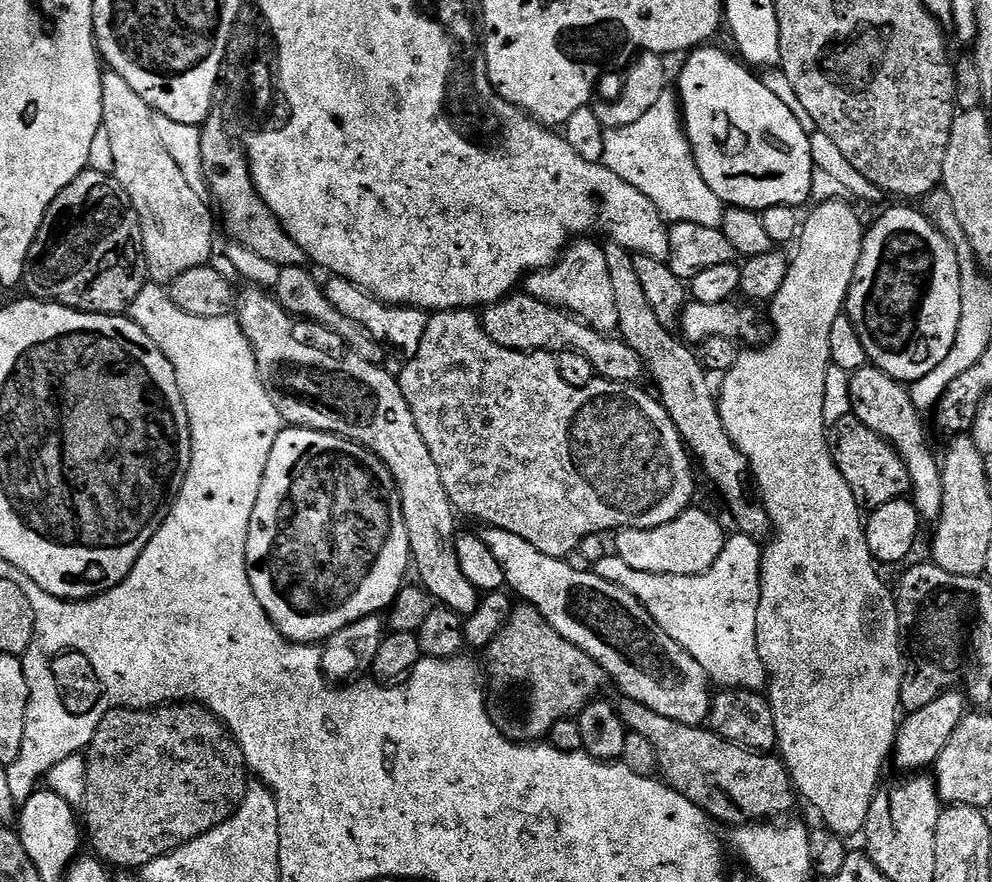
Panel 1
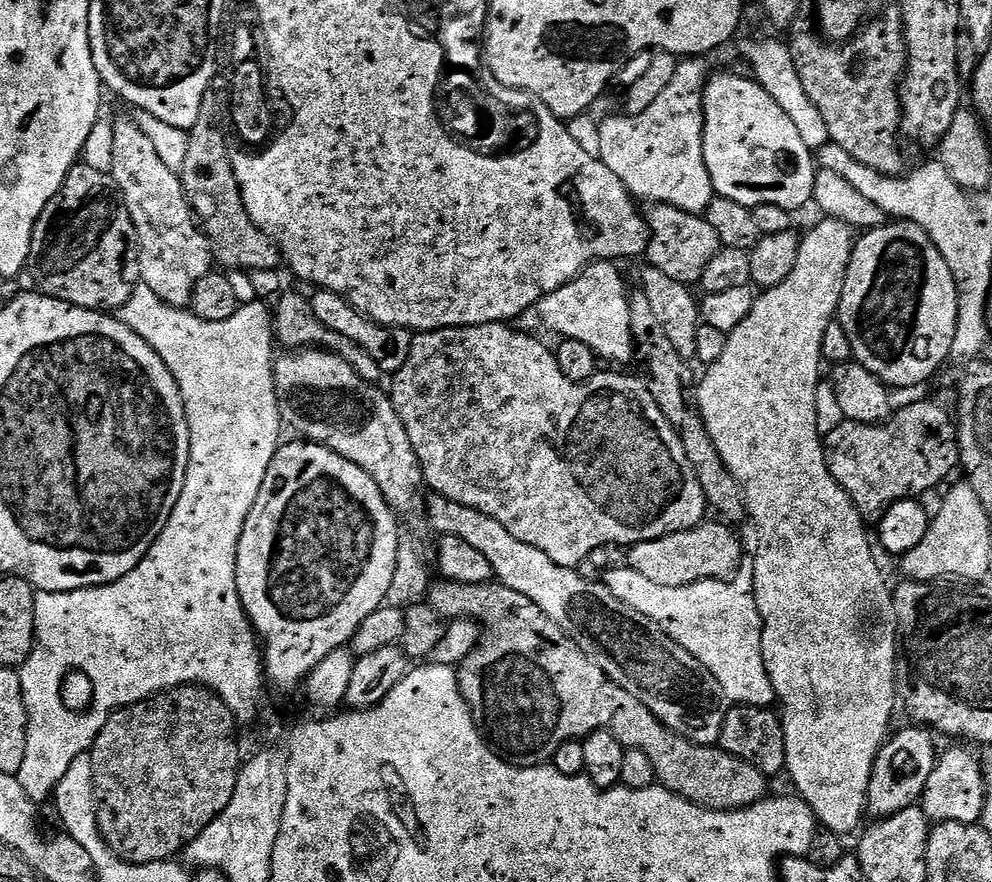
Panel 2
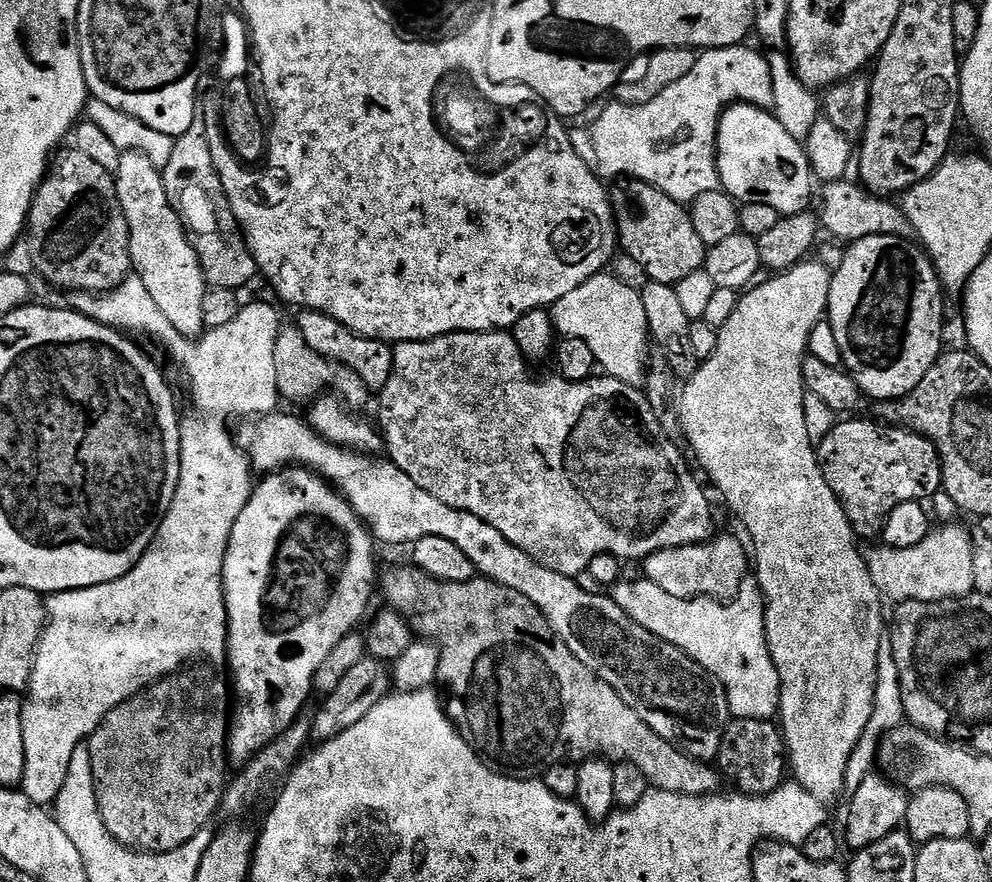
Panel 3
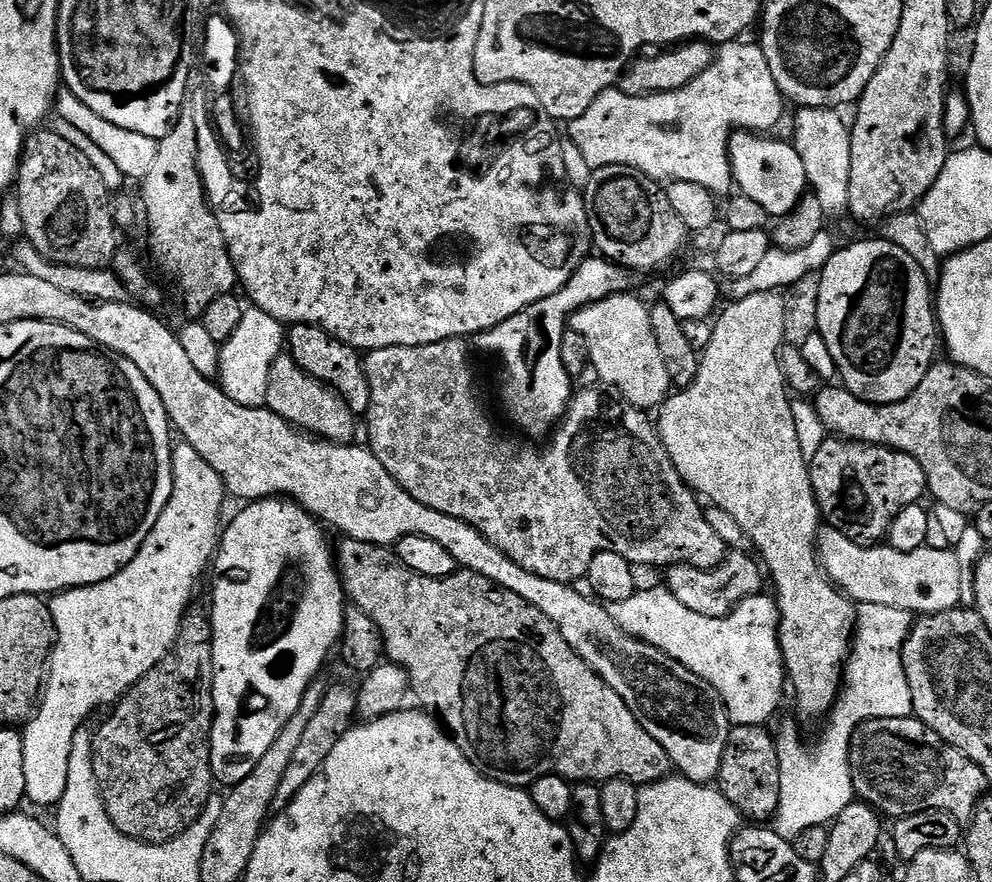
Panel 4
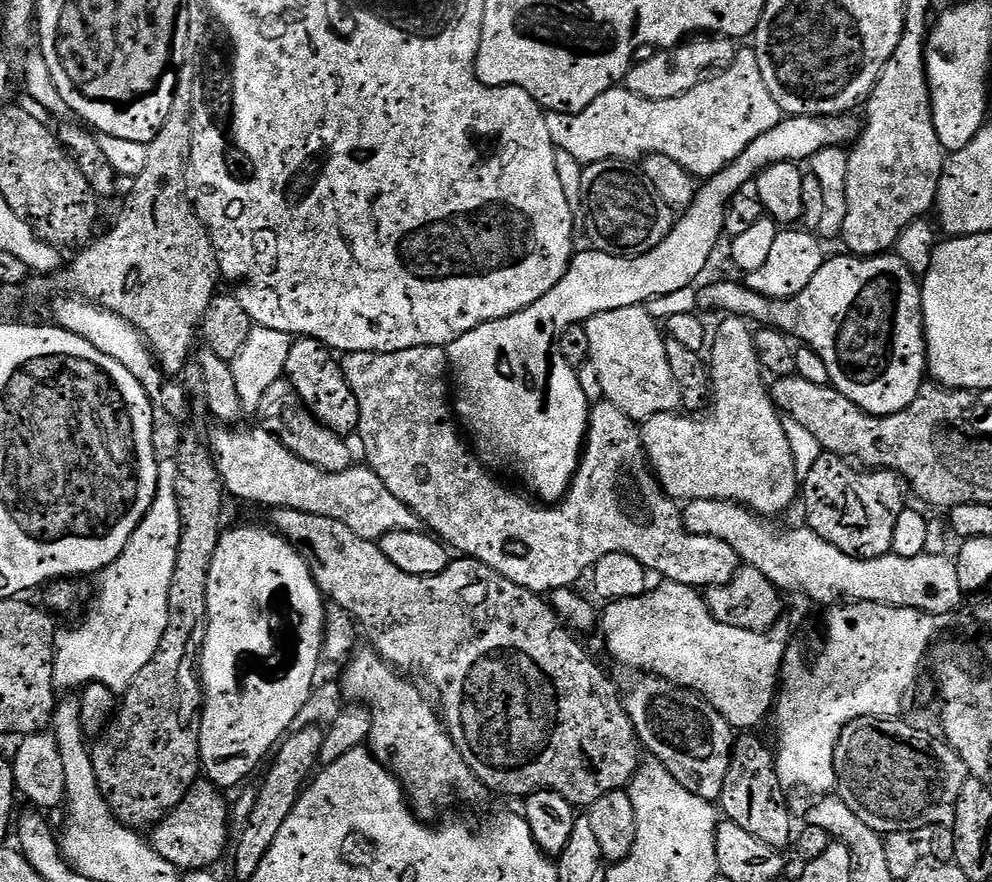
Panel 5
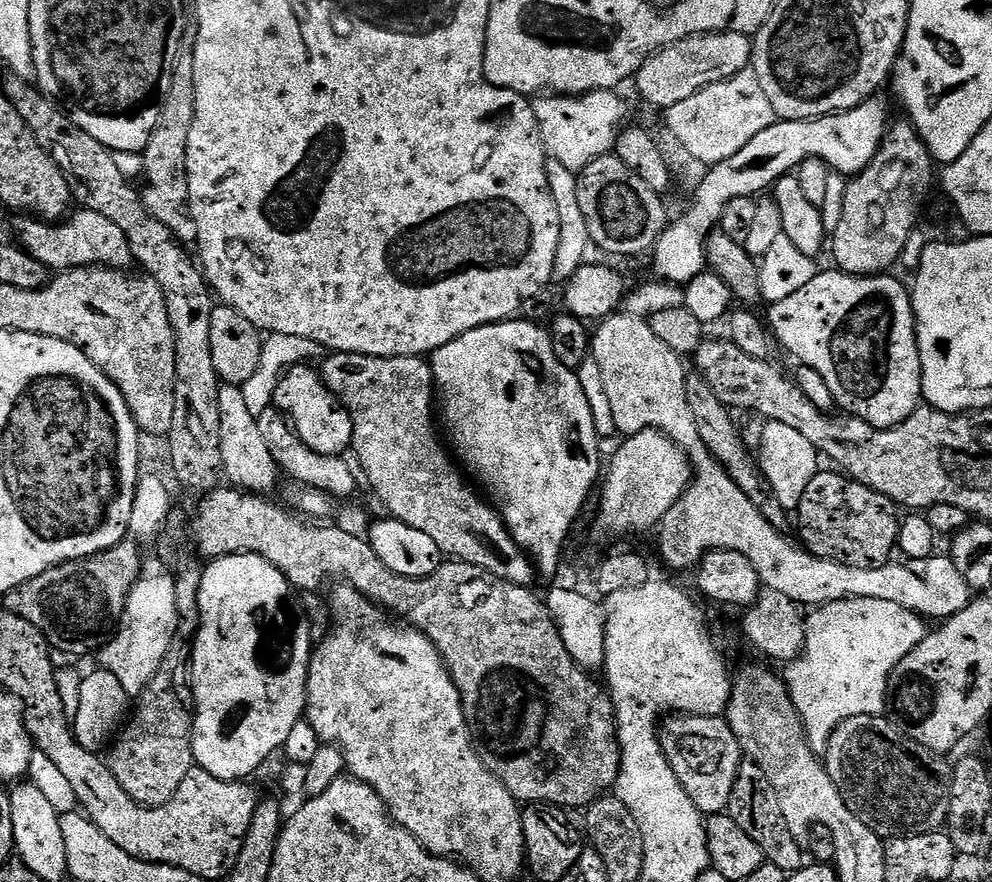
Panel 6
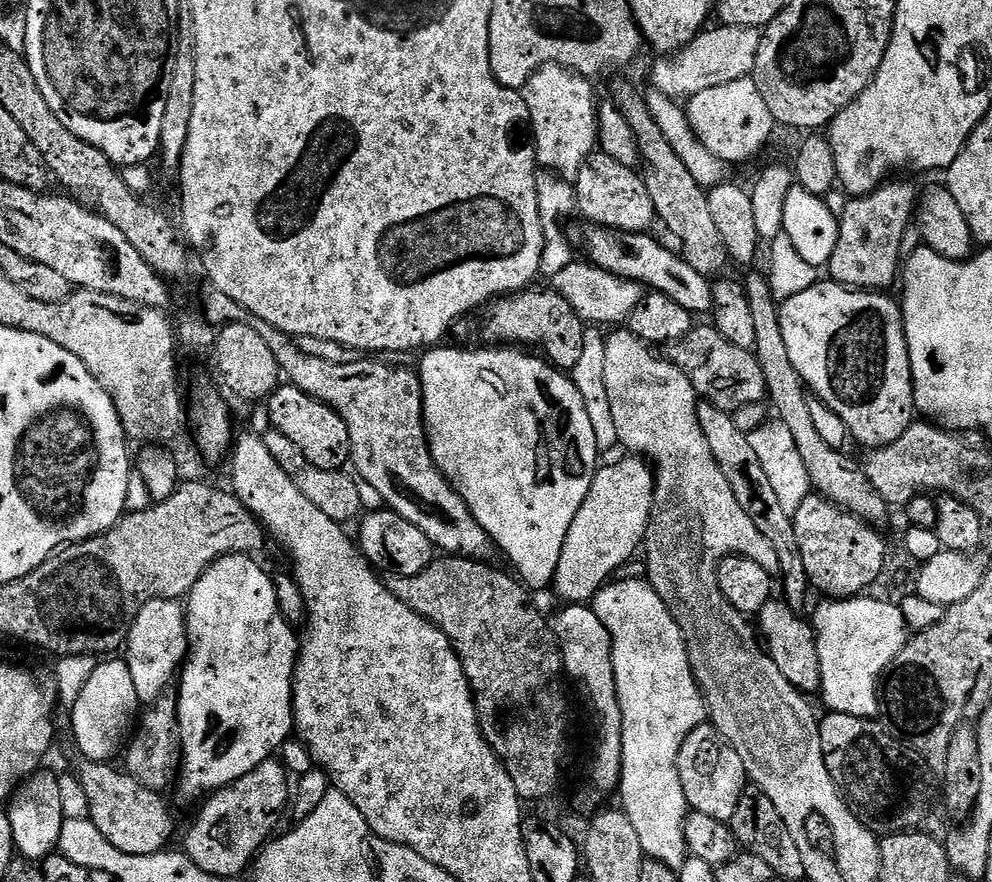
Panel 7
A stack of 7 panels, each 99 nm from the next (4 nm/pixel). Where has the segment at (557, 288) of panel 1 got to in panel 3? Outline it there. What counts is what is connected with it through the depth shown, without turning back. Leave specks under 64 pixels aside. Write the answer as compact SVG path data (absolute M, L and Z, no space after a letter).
M592 276L578 290L570 290L566 298L551 305L550 315L555 331L561 337L582 338L596 355L596 363L618 382L640 388L646 379L644 359L650 349L646 310L639 291L616 276Z

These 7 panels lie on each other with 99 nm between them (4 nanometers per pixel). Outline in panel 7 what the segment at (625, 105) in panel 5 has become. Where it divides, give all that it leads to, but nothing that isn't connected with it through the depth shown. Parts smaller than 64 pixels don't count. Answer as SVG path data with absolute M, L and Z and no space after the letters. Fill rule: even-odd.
M543 64L522 89L526 106L532 119L532 138L536 141L536 163L541 169L548 169L562 179L575 181L586 158L597 151L597 107L598 97L592 89L593 81L577 72L563 68L560 64ZM751 78L726 82L726 86L713 86L711 90L702 90L702 94L694 94L687 101L686 111L690 126L702 146L729 166L758 155L767 146L774 129L770 106L766 106L766 98L762 98L756 81Z

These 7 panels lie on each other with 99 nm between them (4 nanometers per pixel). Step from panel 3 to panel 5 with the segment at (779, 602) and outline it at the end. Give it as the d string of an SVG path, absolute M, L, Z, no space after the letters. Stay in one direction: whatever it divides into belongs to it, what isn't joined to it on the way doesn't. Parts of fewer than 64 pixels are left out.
M732 314L720 324L720 329L715 329L714 339L710 344L710 367L712 370L712 382L714 385L714 395L710 407L703 414L677 414L675 412L663 412L662 414L654 414L649 420L643 421L642 435L644 437L644 453L652 465L652 471L656 473L661 487L677 502L691 502L693 500L735 500L737 504L744 505L752 512L755 512L765 518L776 518L779 512L784 512L792 503L797 503L798 493L802 488L802 477L797 474L794 466L794 456L790 454L790 440L786 438L786 430L784 429L785 417L778 411L776 403L772 400L772 393L769 385L764 385L766 373L763 365L760 364L758 350L756 349L756 337L754 328L751 323L743 315Z

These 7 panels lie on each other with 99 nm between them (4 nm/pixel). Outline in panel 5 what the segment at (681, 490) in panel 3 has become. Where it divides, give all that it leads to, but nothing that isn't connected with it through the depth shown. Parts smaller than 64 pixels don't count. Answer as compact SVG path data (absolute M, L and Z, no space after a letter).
M418 346L401 352L350 352L340 360L340 369L358 398L358 433L365 442L367 467L382 478L386 490L398 502L418 514L429 533L439 537L449 549L457 548L461 557L482 562L502 574L502 578L510 578L510 582L537 594L579 585L579 580L587 577L606 554L630 554L649 573L657 572L665 581L697 590L726 586L738 574L742 561L734 546L726 546L722 538L689 532L678 523L677 501L662 490L644 453L641 425L622 414L618 406L600 402L591 409L588 435L572 486L555 506L545 506L523 491L515 492L499 484L484 461L470 450L454 415L448 353L444 348Z

